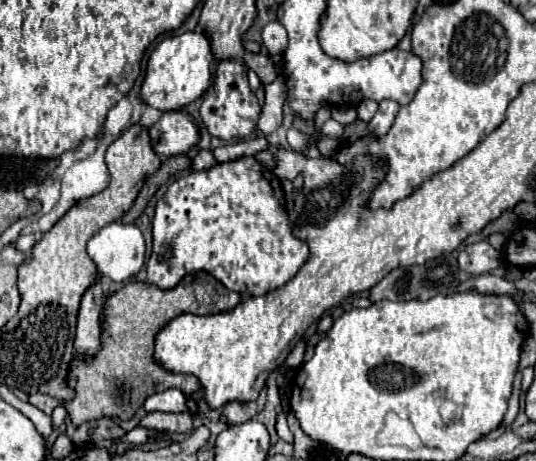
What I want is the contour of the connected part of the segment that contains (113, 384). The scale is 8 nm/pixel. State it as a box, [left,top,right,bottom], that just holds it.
[28,270,238,426]

